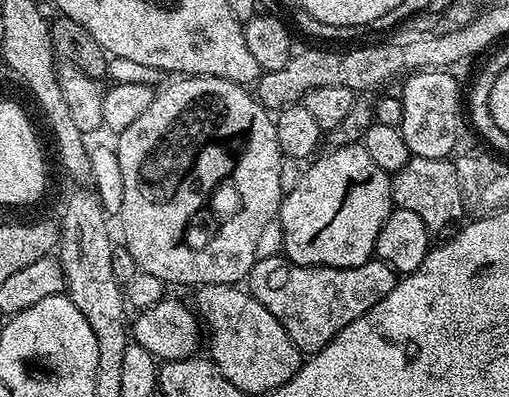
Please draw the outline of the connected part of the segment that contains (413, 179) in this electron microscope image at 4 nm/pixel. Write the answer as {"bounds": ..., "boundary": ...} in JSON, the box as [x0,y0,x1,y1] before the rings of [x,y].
{"bounds":[391,155,465,233],"boundary":[[[413,155],[391,176],[392,202],[402,209],[410,209],[410,213],[418,213],[428,226],[429,232],[436,233],[448,227],[459,215],[465,214],[462,189],[458,185],[456,164],[451,158],[435,159],[434,157],[418,157]]]}

